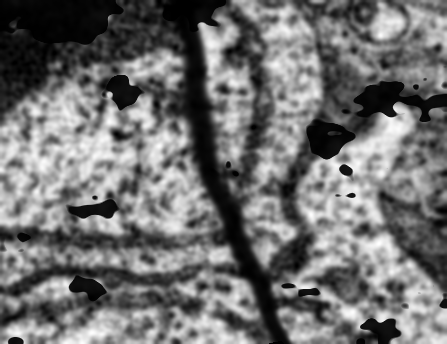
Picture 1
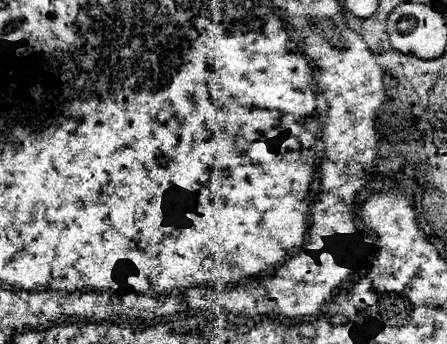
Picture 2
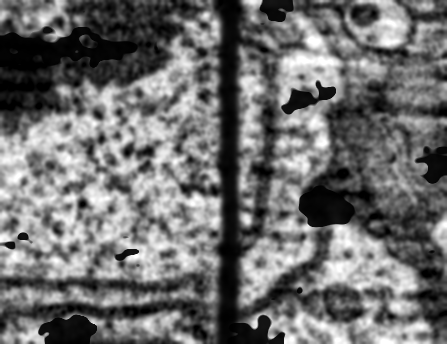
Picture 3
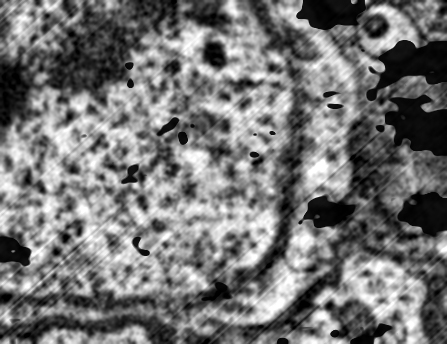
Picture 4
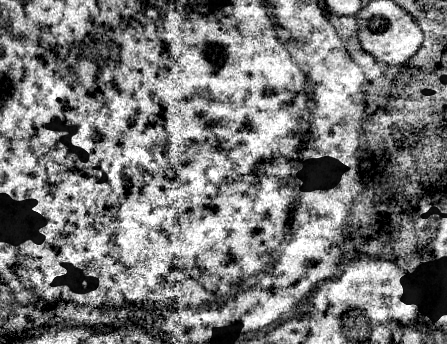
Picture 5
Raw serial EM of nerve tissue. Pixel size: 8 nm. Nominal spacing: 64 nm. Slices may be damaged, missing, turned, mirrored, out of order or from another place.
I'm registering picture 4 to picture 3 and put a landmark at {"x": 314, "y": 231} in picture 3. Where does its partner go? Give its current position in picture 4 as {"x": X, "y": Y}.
{"x": 331, "y": 244}

